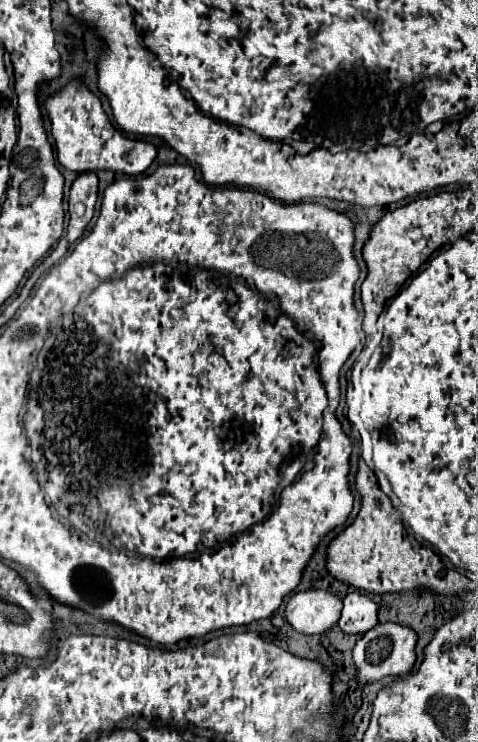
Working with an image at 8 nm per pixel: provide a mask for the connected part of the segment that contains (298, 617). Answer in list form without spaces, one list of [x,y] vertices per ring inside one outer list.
[[[298,591],[286,605],[288,623],[304,635],[320,635],[332,629],[342,611],[342,599],[330,591]]]

